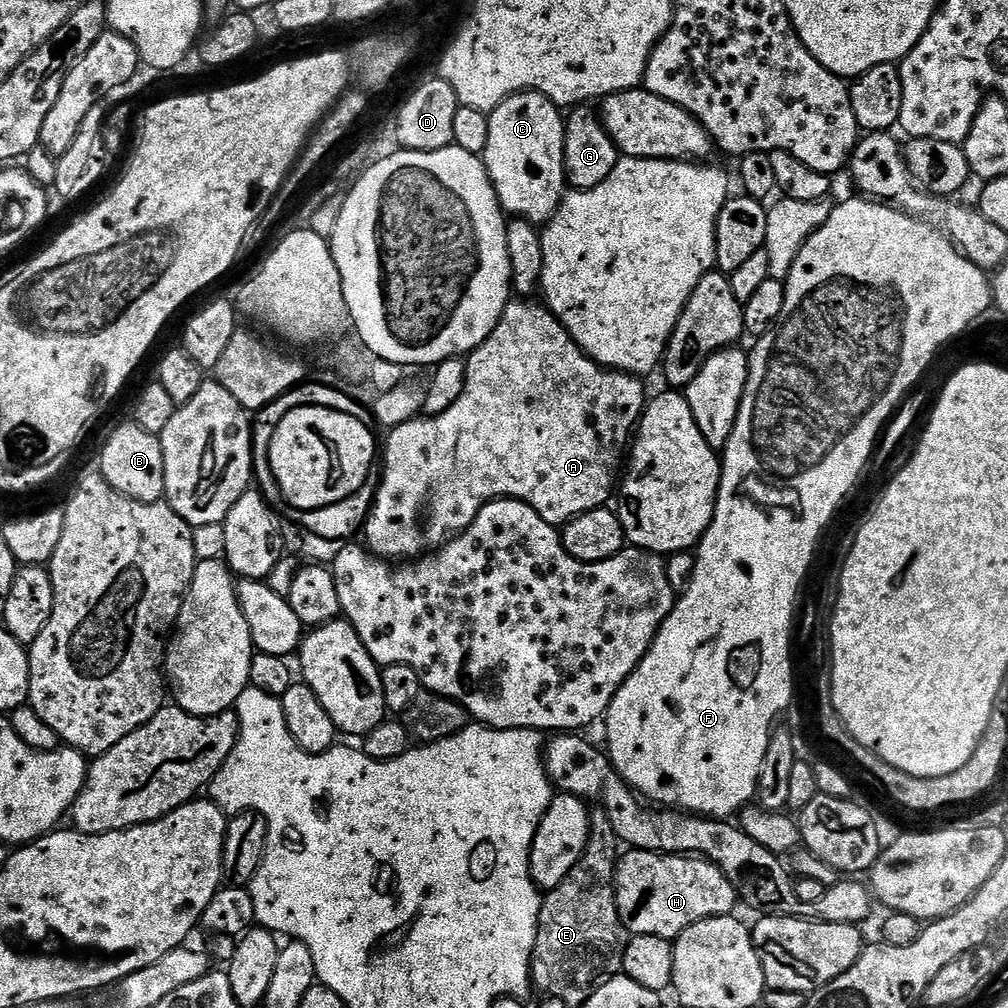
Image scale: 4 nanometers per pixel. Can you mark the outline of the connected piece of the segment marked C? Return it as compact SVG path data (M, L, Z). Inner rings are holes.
M519 92L507 96L489 115L490 139L482 157L492 179L494 190L500 199L500 207L509 217L528 220L535 226L543 226L558 210L566 195L564 178L564 121L561 109L541 92Z

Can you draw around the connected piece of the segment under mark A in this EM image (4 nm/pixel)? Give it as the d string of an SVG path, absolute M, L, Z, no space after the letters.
M528 298L509 299L506 310L502 314L498 326L494 326L490 338L486 338L486 342L482 342L482 346L478 346L467 357L468 369L464 379L464 389L458 402L454 402L454 406L450 406L450 410L446 410L440 416L411 420L387 433L388 445L385 448L383 445L382 448L384 477L378 480L377 500L373 506L376 512L368 513L368 522L362 529L362 536L368 539L366 547L373 556L385 562L408 562L413 558L435 553L443 548L453 536L459 536L461 532L468 529L474 522L474 518L490 500L522 500L529 504L547 524L563 526L590 510L605 507L611 496L613 499L614 489L618 484L618 473L621 471L622 461L625 459L626 449L630 444L630 437L639 425L640 417L644 414L645 381L639 376L626 372L601 368L573 342L571 334L564 329L558 317L547 306L543 303L531 304L532 302Z

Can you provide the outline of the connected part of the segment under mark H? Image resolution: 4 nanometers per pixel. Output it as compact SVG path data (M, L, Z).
M628 850L616 861L616 900L618 914L624 923L625 929L632 936L657 936L663 940L675 941L676 937L681 936L690 926L694 926L694 922L702 922L706 918L714 918L715 916L731 916L737 910L738 897L735 886L728 881L726 874L722 874L722 870L718 870L718 866L714 866L710 861L699 856L666 856L658 852L638 852Z

